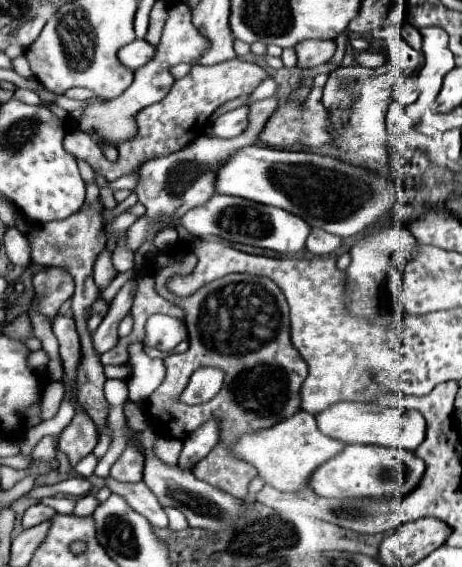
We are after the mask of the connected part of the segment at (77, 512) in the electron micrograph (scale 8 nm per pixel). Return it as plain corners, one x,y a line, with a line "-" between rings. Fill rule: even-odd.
85,495
85,497
81,497
81,499
77,501
77,505
75,505
75,509
73,509
73,515
75,515
75,517
89,517
91,511
93,511
97,505
99,505
99,501
95,499
95,495

